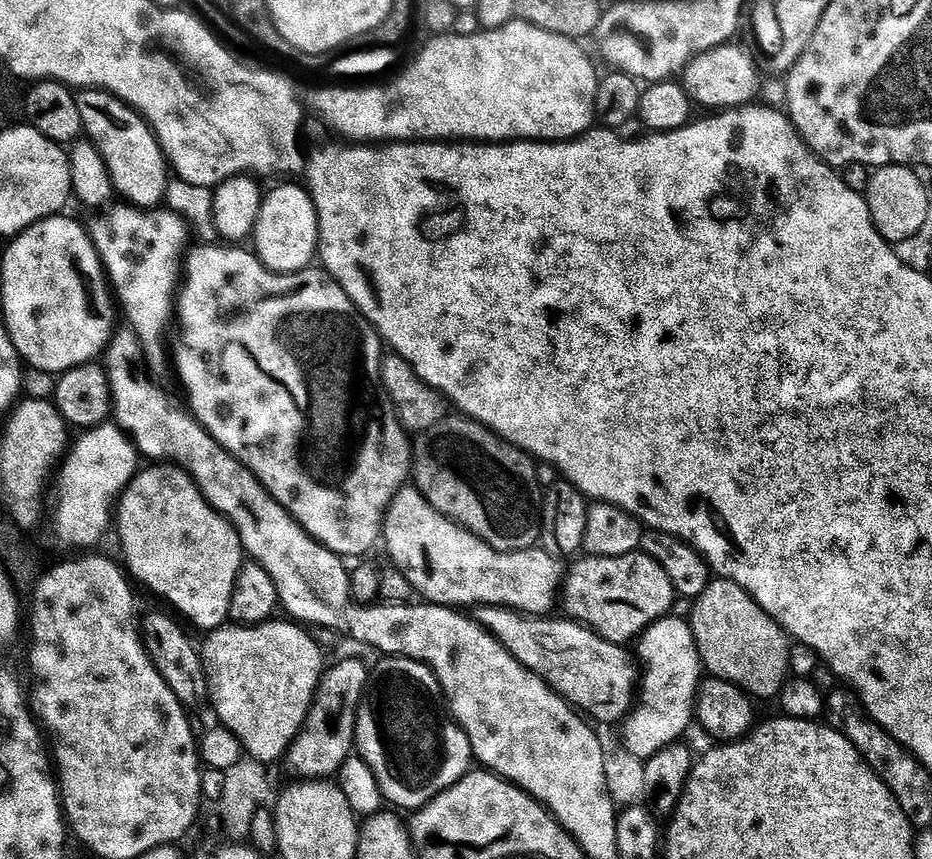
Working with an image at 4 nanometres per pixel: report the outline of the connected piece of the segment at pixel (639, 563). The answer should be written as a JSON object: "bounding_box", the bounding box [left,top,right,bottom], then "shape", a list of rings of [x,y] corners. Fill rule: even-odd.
{"bounding_box":[560,552,678,646],"shape":[[[643,552],[616,557],[583,555],[571,568],[570,576],[565,577],[560,594],[560,604],[566,608],[565,615],[569,619],[621,646],[636,637],[633,632],[624,632],[624,620],[618,620],[624,618],[624,612],[618,611],[616,603],[624,602],[646,614],[658,614],[662,618],[673,611],[675,600],[678,600],[678,595],[664,567]],[[618,632],[622,632],[622,636],[618,636]]]}

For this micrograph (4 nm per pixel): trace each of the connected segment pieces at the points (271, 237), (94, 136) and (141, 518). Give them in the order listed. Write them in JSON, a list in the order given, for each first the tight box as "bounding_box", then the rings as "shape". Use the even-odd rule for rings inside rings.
[{"bounding_box":[254,182,320,274],"shape":[[[284,182],[281,188],[276,188],[272,193],[263,197],[260,206],[260,218],[256,223],[254,233],[254,251],[260,257],[260,261],[265,264],[270,271],[281,274],[291,274],[293,272],[305,271],[317,259],[320,247],[320,219],[316,213],[316,207],[312,201],[312,193],[307,187],[300,188],[296,182]]]},{"bounding_box":[81,94,170,209],"shape":[[[110,94],[99,97],[99,110],[81,107],[83,131],[89,143],[101,154],[119,197],[142,209],[157,209],[166,199],[170,181],[170,165],[161,150],[160,141],[140,113],[133,111]]]},{"bounding_box":[114,464,244,631],"shape":[[[158,464],[152,468],[134,476],[117,499],[114,530],[120,538],[125,569],[134,580],[140,580],[202,631],[216,631],[231,617],[236,582],[244,565],[241,538],[236,528],[209,506],[183,468],[175,464]]]}]

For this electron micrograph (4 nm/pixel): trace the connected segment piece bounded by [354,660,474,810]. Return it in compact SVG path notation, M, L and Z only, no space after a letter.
M416 660L404 663L404 732L384 734L372 720L362 720L362 713L356 713L356 738L354 748L358 755L368 764L377 779L379 788L387 803L392 802L400 808L417 810L431 803L436 796L442 795L450 787L463 779L474 764L472 744L468 736L460 729L459 724L448 711L444 691L440 688L438 678L425 664Z

